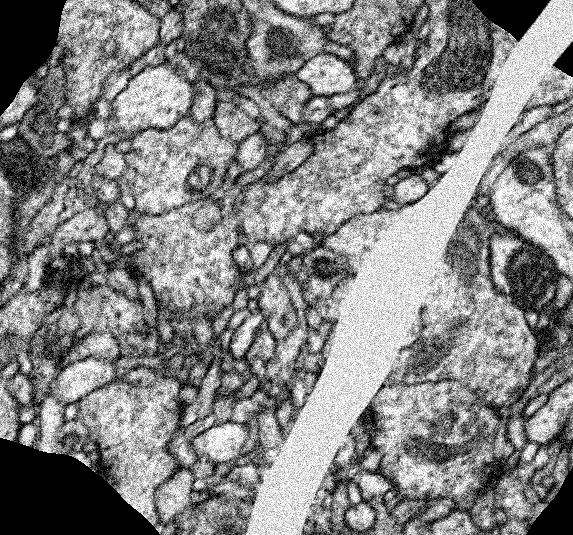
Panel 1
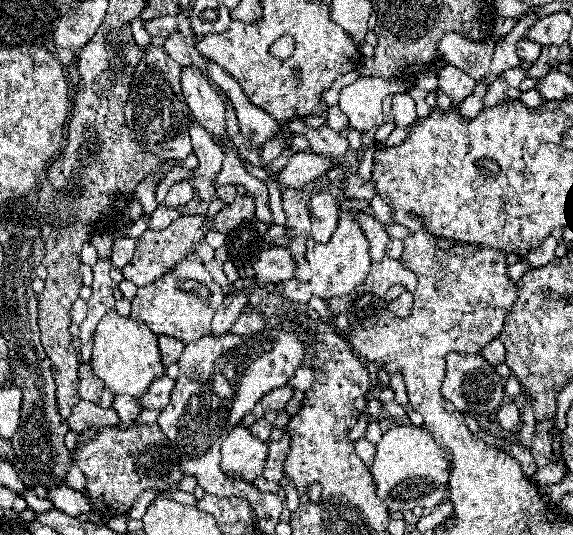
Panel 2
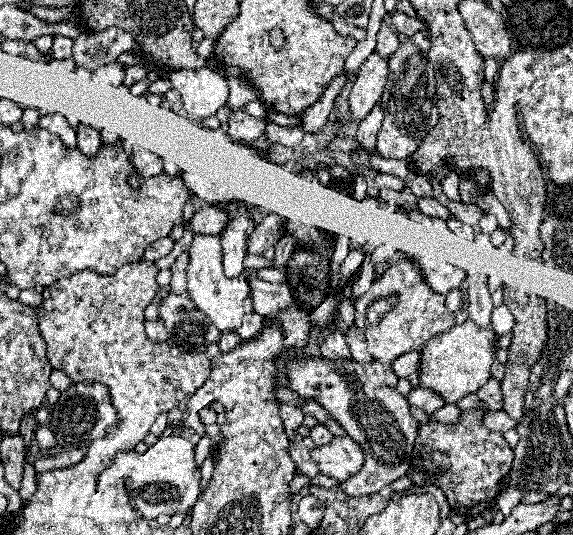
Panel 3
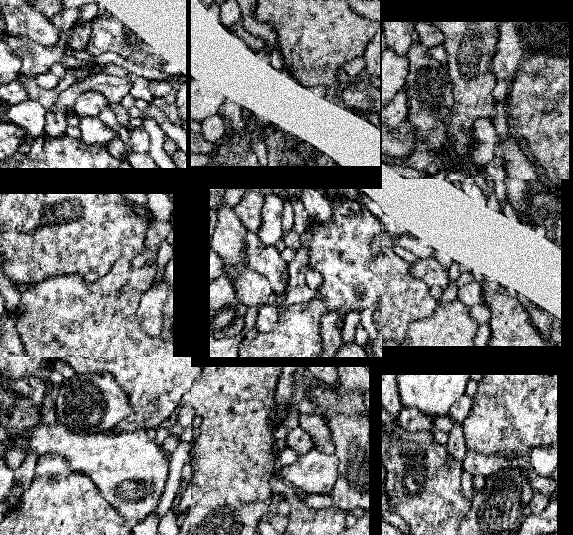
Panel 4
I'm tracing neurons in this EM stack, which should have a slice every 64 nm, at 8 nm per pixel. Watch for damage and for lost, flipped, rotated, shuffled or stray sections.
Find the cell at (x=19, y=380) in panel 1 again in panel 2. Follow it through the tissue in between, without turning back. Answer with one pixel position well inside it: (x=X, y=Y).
(x=160, y=26)

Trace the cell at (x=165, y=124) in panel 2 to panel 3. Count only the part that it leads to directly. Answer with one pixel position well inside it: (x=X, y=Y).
(x=410, y=98)

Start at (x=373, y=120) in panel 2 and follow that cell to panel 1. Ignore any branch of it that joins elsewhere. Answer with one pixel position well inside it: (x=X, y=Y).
(x=221, y=443)

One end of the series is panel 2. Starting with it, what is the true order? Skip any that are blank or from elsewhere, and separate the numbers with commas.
2, 3, 4, 1

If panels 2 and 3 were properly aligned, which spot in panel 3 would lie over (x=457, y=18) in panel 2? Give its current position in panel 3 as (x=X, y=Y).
(x=108, y=10)

